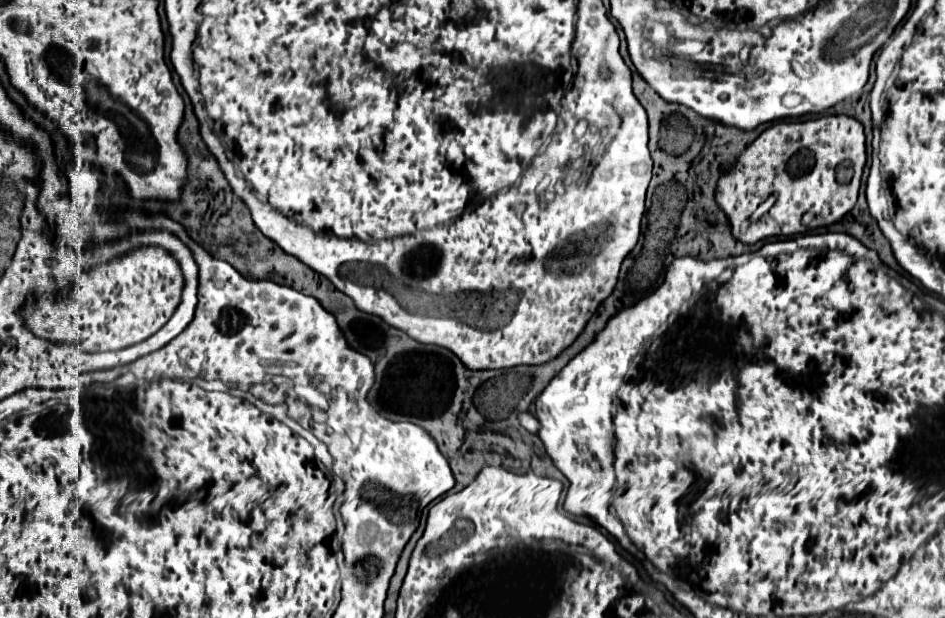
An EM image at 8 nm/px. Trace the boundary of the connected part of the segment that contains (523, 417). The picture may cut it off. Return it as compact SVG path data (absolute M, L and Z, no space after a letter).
M525 411L525 413L519 415L519 423L521 423L521 427L525 427L529 433L537 433L537 431L539 431L539 421L537 421L529 411Z

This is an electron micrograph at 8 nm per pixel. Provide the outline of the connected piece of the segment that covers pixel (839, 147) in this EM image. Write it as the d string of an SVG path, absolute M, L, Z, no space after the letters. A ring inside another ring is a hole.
M829 115L803 123L777 123L765 129L737 159L737 165L721 175L717 185L717 203L727 213L731 221L731 231L735 239L753 245L765 237L791 237L817 227L827 227L837 223L845 213L849 213L857 201L861 173L865 167L865 133L863 125L847 115ZM849 159L853 163L853 179L849 183L839 183L835 177L835 167ZM771 195L775 195L775 205L769 211L757 211Z

